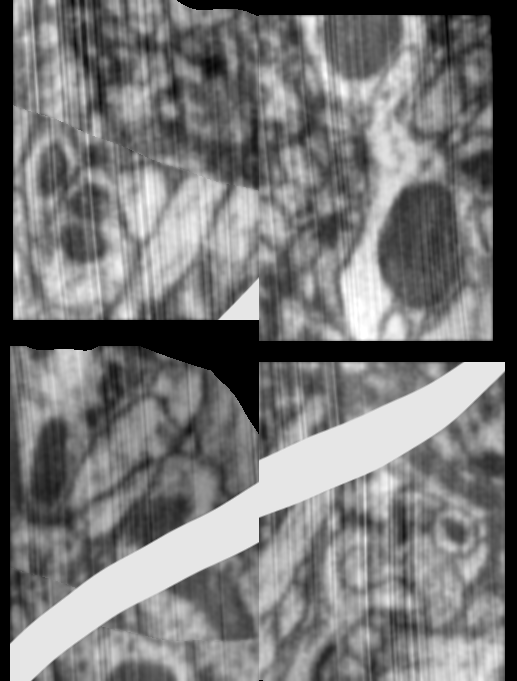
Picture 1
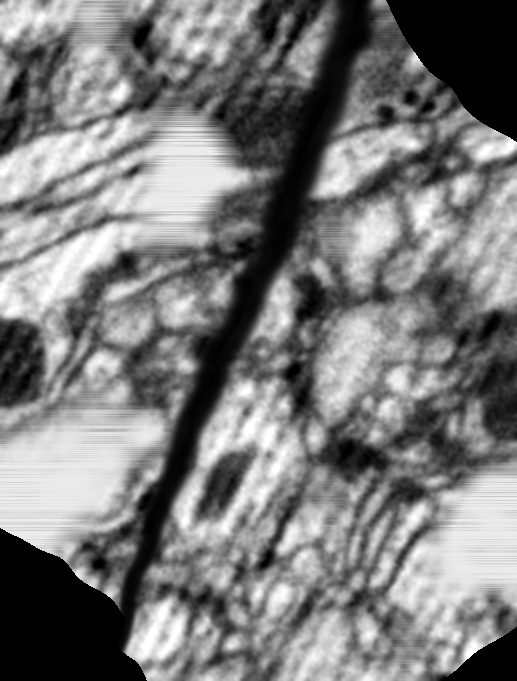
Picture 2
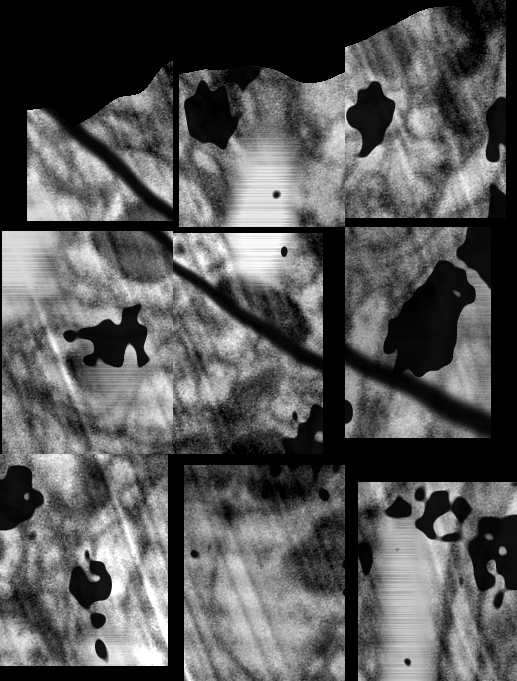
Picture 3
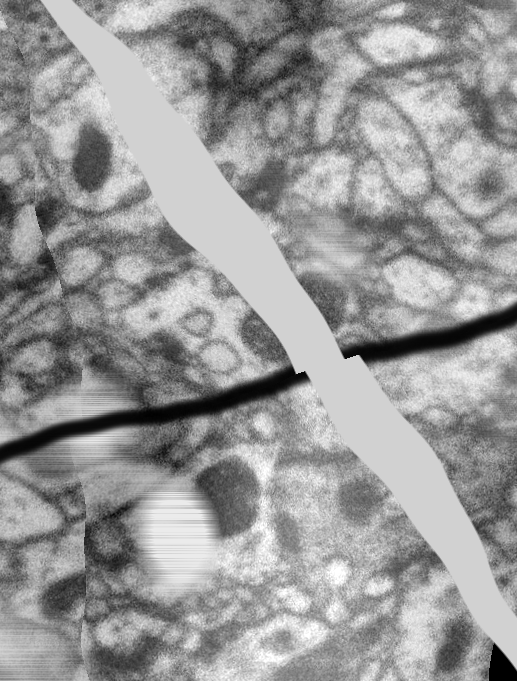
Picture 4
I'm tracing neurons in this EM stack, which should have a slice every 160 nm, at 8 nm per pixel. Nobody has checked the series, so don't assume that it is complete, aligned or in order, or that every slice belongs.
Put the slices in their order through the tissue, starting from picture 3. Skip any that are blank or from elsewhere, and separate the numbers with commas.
3, 2, 1, 4

